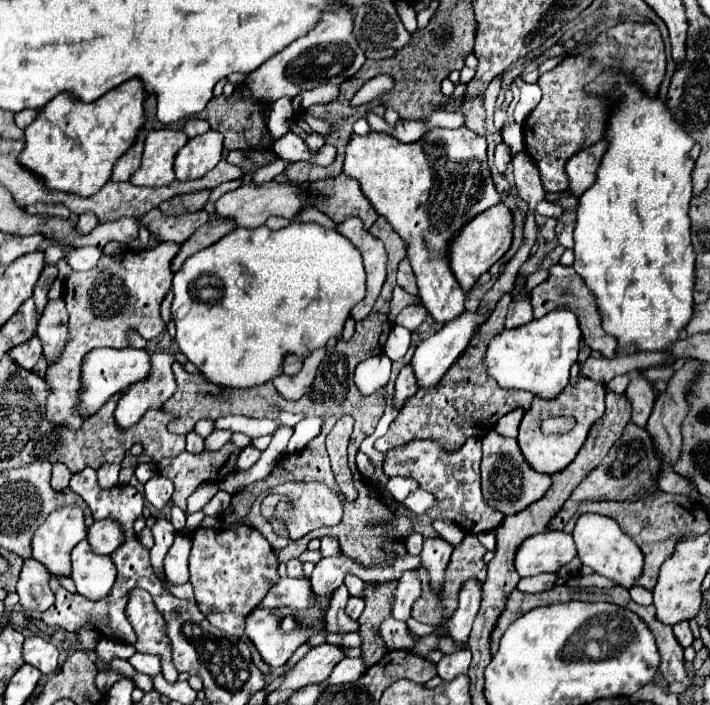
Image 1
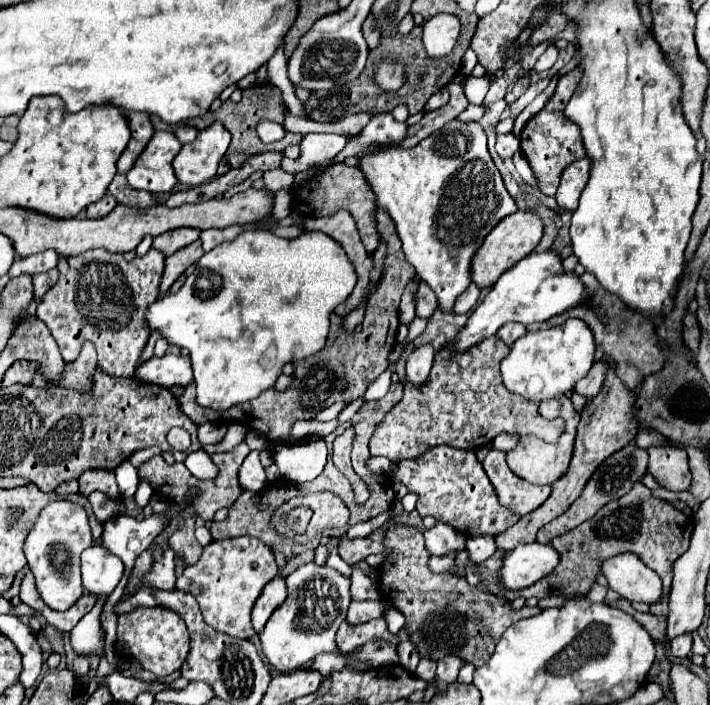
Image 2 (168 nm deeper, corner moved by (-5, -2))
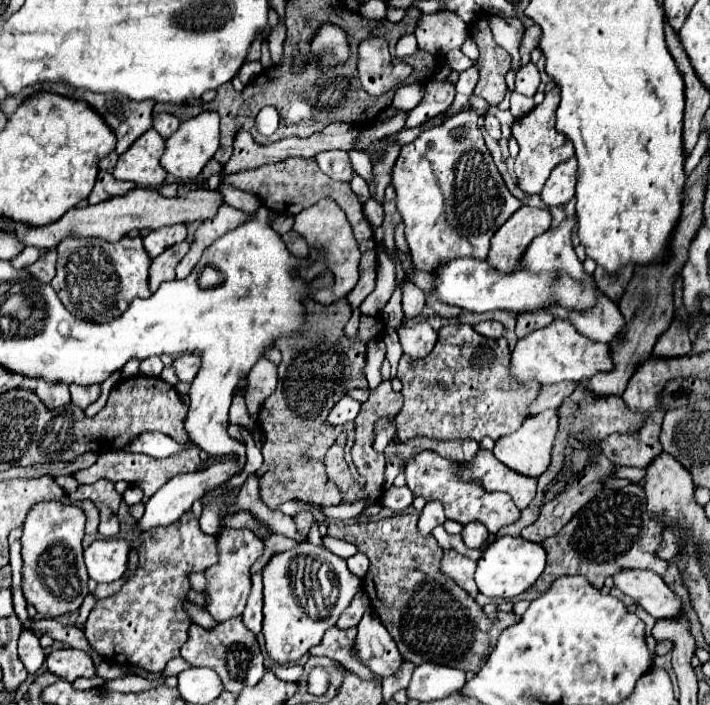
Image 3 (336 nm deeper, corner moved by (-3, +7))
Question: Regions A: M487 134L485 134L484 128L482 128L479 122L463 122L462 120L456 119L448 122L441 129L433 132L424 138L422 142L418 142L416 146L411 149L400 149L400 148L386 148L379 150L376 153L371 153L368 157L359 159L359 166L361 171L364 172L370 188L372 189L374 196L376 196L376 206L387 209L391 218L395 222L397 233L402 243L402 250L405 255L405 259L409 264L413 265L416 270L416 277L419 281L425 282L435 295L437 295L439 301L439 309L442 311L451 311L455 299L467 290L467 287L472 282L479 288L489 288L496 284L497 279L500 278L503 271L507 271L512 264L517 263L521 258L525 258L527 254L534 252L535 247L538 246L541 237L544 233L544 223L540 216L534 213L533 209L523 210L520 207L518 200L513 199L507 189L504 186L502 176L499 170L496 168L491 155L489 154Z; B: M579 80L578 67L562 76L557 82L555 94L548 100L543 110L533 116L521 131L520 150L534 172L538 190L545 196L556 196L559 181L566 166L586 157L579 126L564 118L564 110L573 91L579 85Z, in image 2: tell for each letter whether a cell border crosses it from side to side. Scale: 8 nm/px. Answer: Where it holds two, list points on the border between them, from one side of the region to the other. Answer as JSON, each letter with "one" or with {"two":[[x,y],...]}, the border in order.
{"A":{"two":[[520,207],[507,215],[484,238],[470,263],[470,278],[472,280]]},"B":"one"}

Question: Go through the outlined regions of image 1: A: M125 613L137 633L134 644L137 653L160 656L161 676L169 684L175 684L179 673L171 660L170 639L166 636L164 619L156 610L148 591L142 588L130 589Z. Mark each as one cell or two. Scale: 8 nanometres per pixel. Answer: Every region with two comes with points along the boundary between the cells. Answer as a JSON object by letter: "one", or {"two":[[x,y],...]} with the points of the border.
{"A":"one"}

